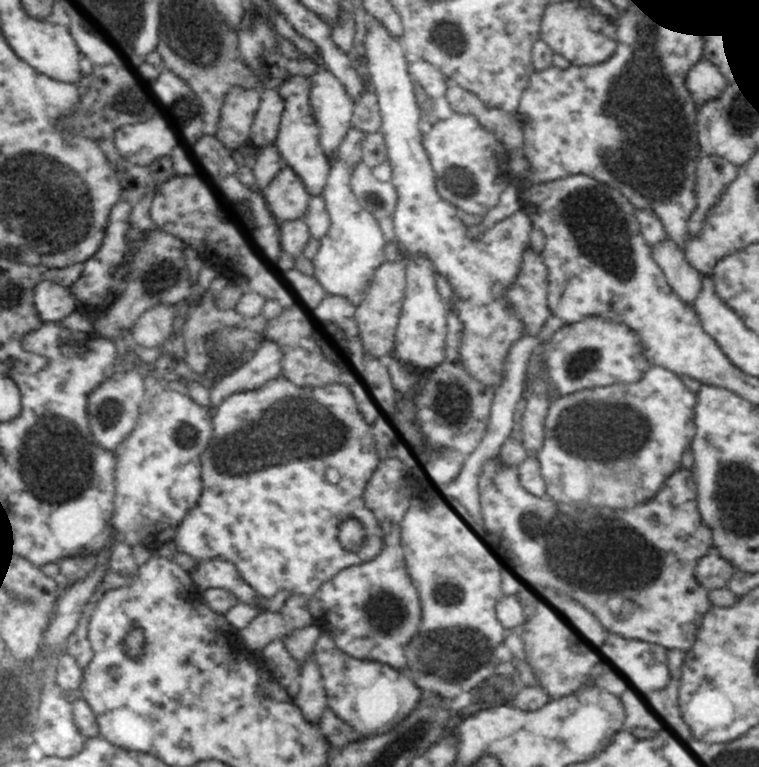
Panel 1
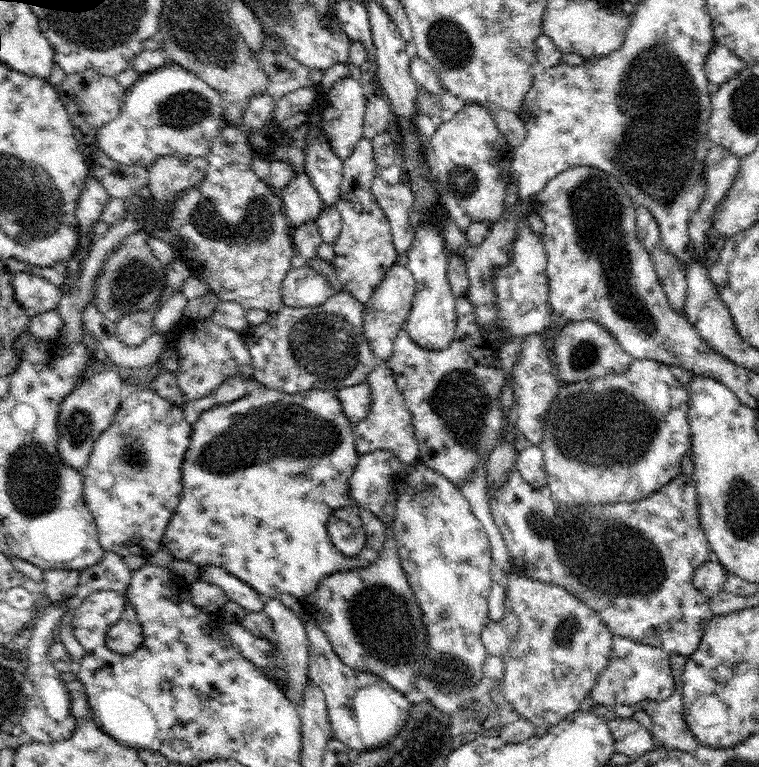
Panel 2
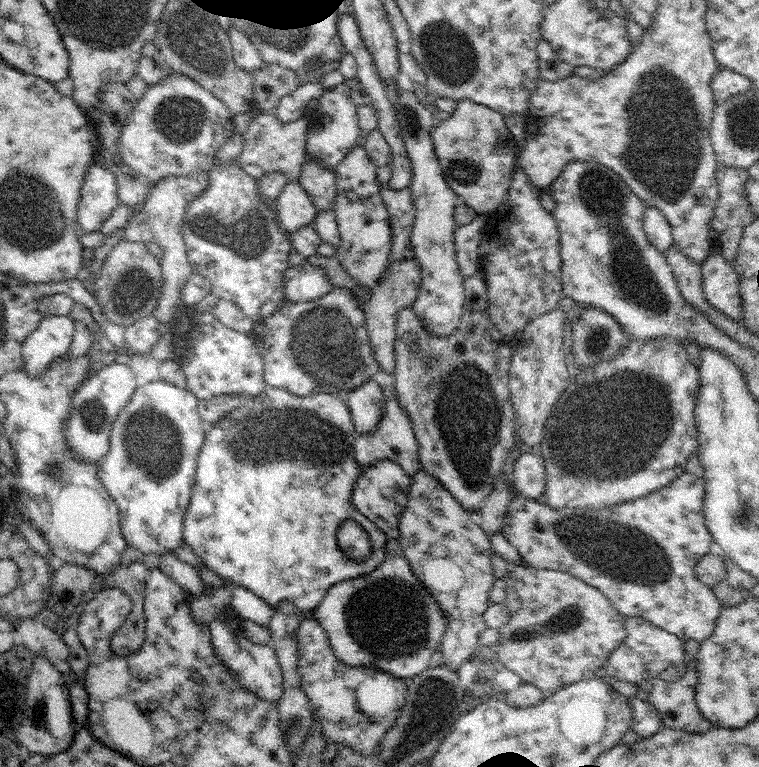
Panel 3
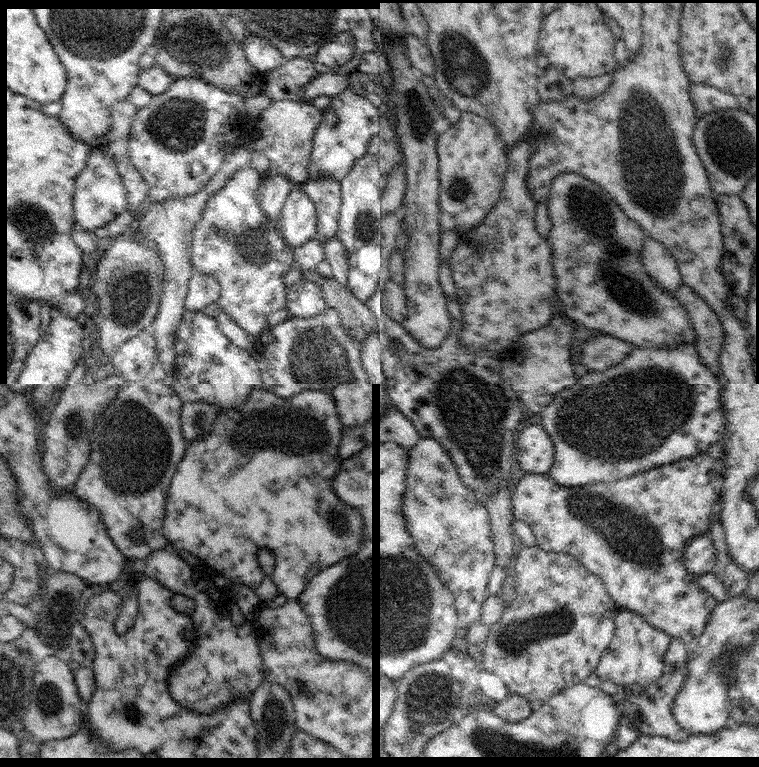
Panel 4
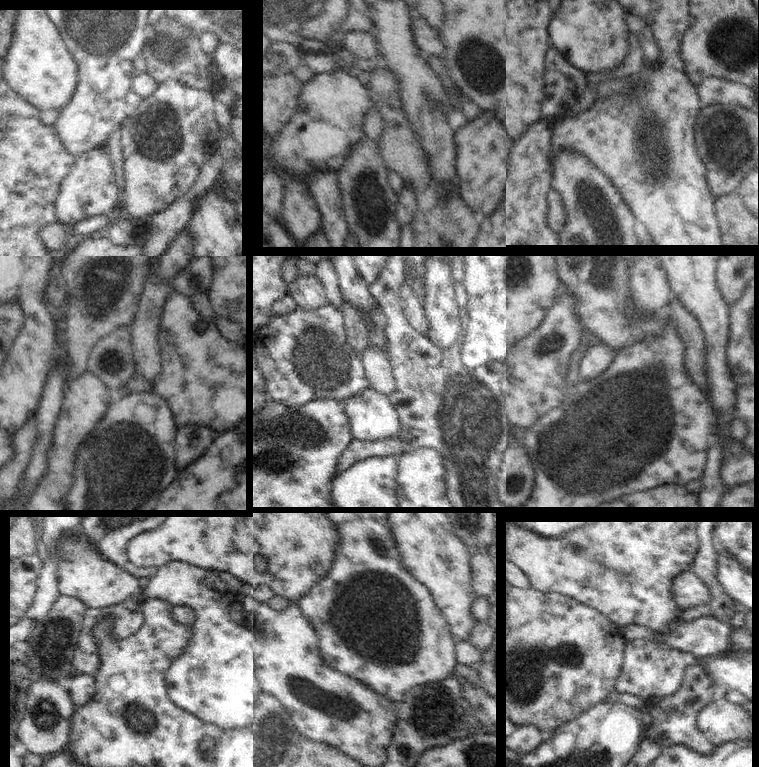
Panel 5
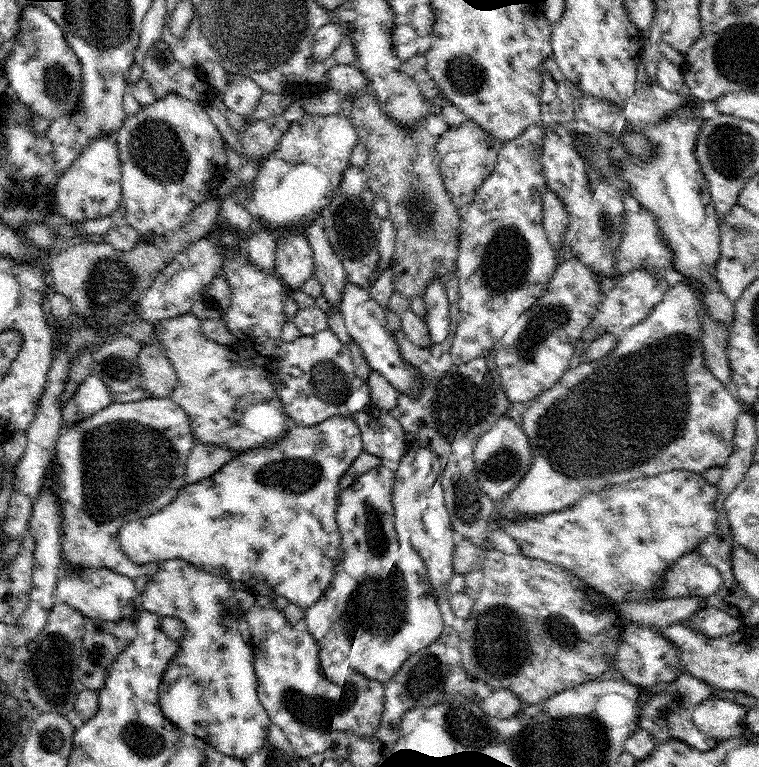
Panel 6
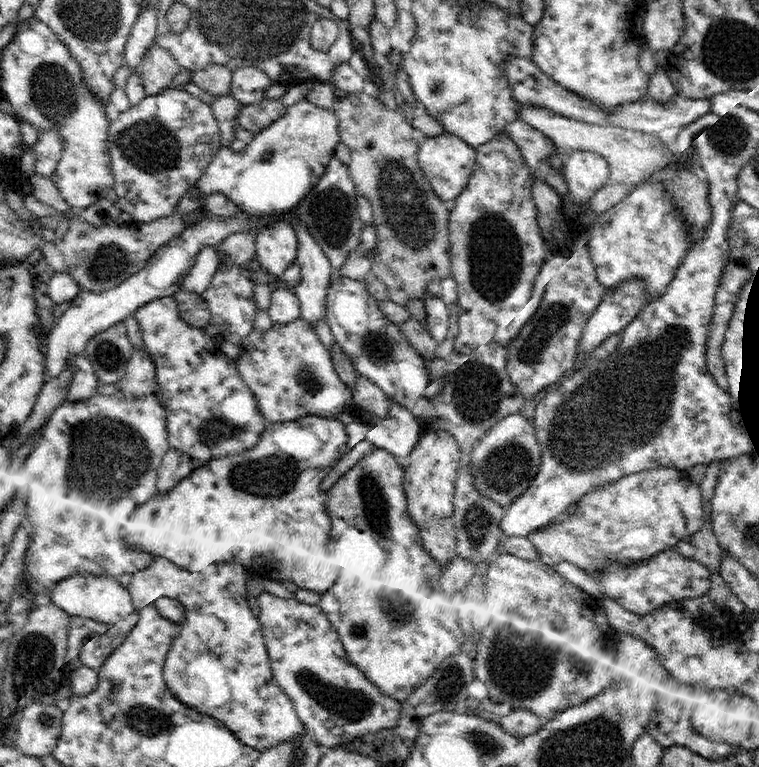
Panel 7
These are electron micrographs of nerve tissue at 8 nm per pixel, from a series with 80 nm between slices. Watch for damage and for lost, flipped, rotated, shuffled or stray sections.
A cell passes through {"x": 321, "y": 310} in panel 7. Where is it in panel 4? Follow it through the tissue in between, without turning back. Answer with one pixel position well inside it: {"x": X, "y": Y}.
{"x": 326, "y": 195}

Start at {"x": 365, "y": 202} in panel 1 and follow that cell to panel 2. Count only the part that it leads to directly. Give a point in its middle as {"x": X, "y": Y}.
{"x": 397, "y": 200}

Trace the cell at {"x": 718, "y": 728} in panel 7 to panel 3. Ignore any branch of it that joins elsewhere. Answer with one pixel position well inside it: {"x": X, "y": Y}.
{"x": 736, "y": 666}

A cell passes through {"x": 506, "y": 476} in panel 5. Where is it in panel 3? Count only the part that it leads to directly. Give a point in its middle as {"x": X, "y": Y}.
{"x": 529, "y": 481}

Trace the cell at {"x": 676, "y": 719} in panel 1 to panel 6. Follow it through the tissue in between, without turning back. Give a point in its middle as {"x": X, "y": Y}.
{"x": 667, "y": 712}

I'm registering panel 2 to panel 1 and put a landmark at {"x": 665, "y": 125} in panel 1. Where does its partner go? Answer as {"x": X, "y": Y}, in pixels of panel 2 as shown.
{"x": 675, "y": 107}

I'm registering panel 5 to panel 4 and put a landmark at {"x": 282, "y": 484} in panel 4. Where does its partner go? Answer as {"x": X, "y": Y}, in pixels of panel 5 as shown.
{"x": 287, "y": 484}

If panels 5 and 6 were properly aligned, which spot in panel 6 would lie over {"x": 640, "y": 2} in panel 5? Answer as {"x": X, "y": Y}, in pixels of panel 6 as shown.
{"x": 642, "y": 26}

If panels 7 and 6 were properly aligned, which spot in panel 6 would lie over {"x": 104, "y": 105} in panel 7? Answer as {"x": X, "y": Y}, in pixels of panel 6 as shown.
{"x": 113, "y": 110}

